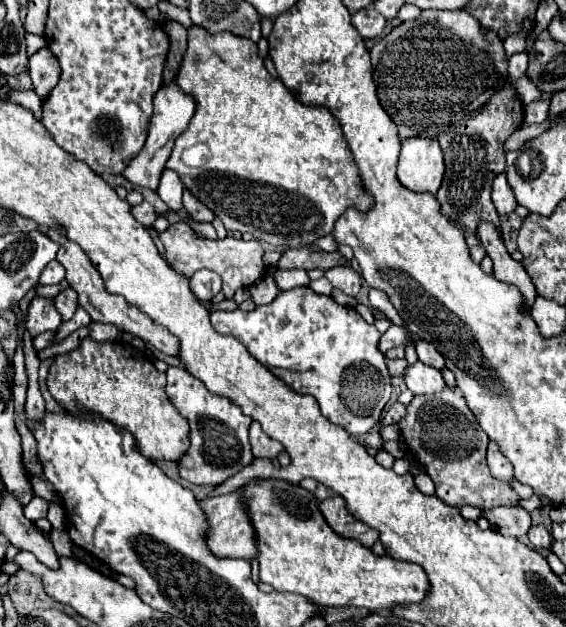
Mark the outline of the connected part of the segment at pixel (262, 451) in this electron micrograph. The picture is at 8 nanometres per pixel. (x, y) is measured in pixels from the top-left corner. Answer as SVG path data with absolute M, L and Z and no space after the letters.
M252 421L250 425L250 445L252 445L254 457L268 457L268 459L274 459L284 449L282 443L264 435L262 427L256 421Z

